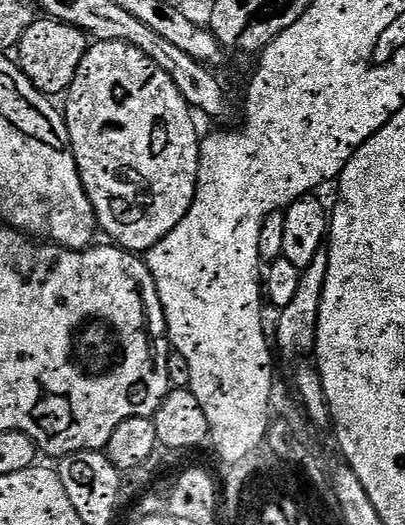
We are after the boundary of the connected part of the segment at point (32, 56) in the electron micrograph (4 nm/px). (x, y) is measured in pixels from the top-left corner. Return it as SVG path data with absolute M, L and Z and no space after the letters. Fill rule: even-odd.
M45 16L39 17L24 32L24 36L16 47L16 61L22 67L22 71L32 80L34 87L44 95L58 96L65 95L70 89L72 80L76 76L76 68L80 68L80 60L84 60L88 49L88 36L84 31L72 28L63 22L55 22L54 19Z

